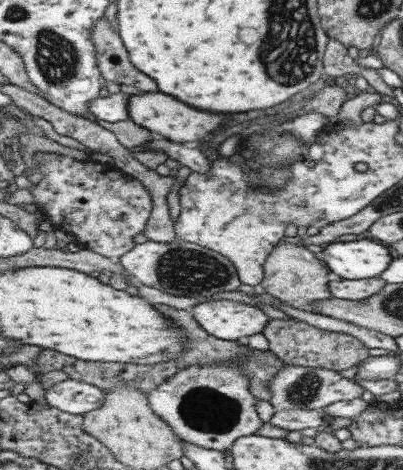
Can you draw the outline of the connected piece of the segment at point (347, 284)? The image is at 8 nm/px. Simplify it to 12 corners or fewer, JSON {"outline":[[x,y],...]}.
{"outline":[[378,276],[328,281],[330,297],[360,301],[387,283]]}

